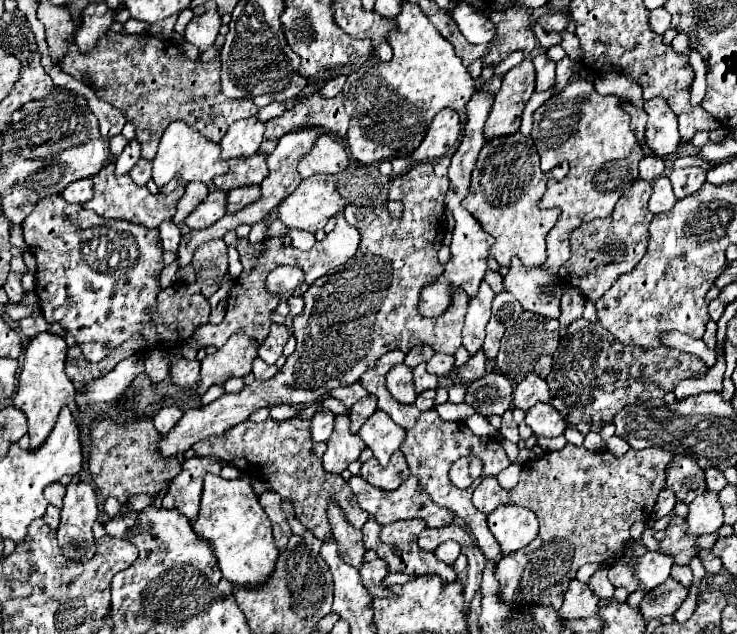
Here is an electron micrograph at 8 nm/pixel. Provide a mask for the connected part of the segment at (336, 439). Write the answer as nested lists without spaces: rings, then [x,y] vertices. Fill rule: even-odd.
[[[335,416],[333,434],[327,440],[327,450],[323,454],[323,468],[327,472],[341,474],[349,462],[357,460],[365,448],[359,434],[349,430],[349,416]]]

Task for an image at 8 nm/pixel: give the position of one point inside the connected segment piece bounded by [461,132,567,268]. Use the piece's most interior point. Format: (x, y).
(507, 183)

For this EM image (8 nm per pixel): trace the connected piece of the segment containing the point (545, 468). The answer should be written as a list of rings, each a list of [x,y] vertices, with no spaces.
[[[567,442],[563,450],[547,452],[543,458],[527,460],[521,470],[521,480],[515,488],[503,490],[497,484],[495,476],[485,476],[473,492],[473,504],[477,510],[489,514],[501,504],[517,504],[529,508],[537,514],[539,534],[537,538],[519,552],[507,554],[499,560],[495,570],[495,580],[499,582],[499,598],[505,604],[527,604],[527,606],[549,606],[553,610],[561,608],[563,594],[567,592],[569,582],[575,578],[577,570],[583,564],[605,562],[623,542],[629,540],[629,528],[637,520],[651,518],[651,508],[657,500],[659,490],[665,486],[665,470],[671,462],[671,452],[665,450],[629,450],[625,456],[615,458],[611,452],[589,452],[585,446],[579,446],[571,452]]]

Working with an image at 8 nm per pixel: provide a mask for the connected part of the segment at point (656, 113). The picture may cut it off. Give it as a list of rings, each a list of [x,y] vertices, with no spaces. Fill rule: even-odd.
[[[661,98],[647,100],[645,110],[649,114],[645,128],[647,146],[661,158],[671,156],[681,142],[681,136],[677,132],[677,116]]]

